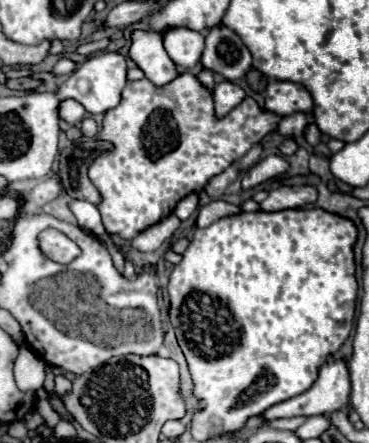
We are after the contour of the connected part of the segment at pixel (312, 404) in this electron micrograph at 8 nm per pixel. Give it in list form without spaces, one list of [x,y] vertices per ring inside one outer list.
[[[333,360],[327,362],[319,368],[319,378],[315,380],[315,384],[305,390],[299,396],[293,396],[285,402],[273,404],[271,408],[267,408],[261,416],[265,420],[275,420],[275,418],[293,418],[293,416],[303,416],[303,418],[311,418],[311,416],[325,416],[329,418],[333,412],[343,410],[349,404],[349,372],[347,372],[347,364],[343,360]]]

